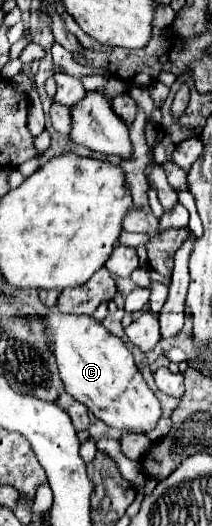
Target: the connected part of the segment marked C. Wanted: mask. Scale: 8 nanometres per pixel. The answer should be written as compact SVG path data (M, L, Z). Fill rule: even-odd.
M54 309L54 313L42 317L42 321L46 323L46 337L58 359L58 369L62 381L66 383L66 391L70 391L76 401L86 405L94 417L114 429L148 433L156 427L162 417L160 401L142 379L134 365L132 353L120 339L110 343L86 343L98 339L98 335L94 335L96 332L108 332L101 323L86 315L62 315L58 309Z

